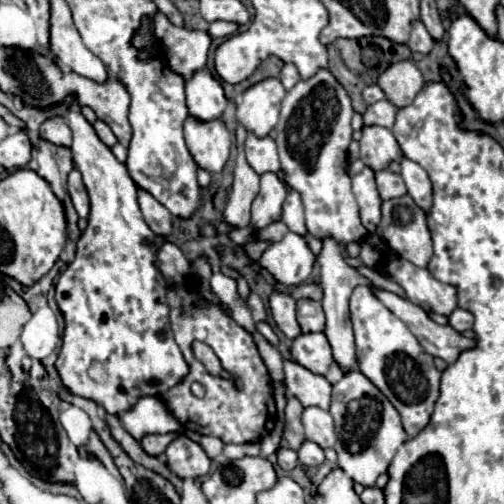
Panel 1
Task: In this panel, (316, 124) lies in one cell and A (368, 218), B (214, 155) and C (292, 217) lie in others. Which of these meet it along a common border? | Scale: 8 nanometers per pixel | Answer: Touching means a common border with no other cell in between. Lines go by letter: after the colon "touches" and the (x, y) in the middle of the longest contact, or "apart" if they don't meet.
A: touches (359, 216)
B: apart
C: touches (303, 207)

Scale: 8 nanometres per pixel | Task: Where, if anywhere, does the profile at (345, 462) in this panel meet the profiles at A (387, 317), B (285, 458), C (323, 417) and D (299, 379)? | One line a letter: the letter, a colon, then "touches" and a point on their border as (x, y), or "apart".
A: touches (387, 399)
B: apart
C: touches (333, 427)
D: touches (331, 397)

